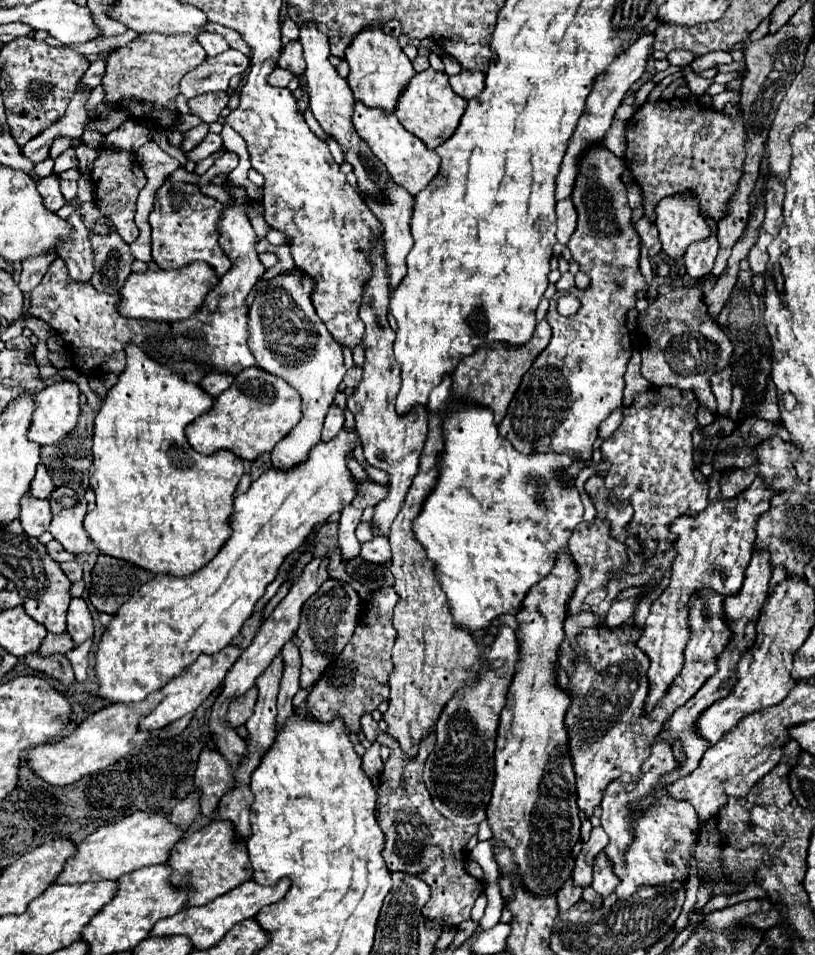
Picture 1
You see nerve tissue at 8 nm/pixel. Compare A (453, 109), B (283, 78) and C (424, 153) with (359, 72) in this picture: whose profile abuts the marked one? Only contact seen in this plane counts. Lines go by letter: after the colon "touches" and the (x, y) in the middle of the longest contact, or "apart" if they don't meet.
A: touches (401, 91)
B: apart
C: touches (374, 106)

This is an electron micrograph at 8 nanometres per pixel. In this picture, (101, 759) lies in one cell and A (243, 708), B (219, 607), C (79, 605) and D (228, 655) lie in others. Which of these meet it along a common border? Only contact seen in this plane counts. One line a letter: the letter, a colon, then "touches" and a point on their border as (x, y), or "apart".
A: apart
B: touches (134, 702)
C: apart
D: touches (149, 713)

